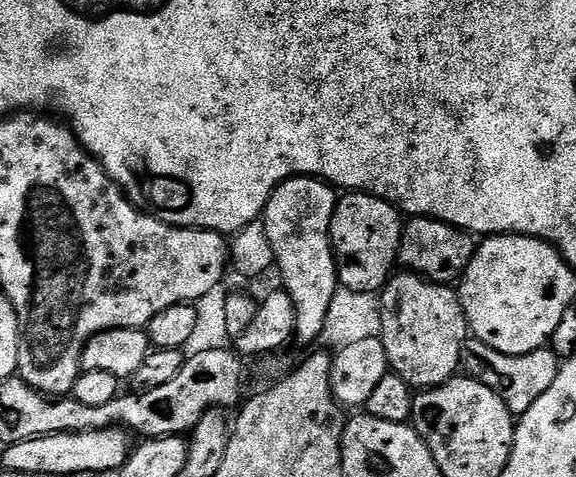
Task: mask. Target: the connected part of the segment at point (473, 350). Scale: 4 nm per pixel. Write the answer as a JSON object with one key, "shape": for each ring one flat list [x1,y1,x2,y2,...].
{"shape":[[470,338,466,340,461,351,461,368,474,380,481,380,488,388,495,389,509,407,509,411,514,414,527,411,535,398,539,398,539,394,543,394,547,386,555,382,558,367,559,357,549,346,522,356,512,356,499,350,491,350,491,346]]}

